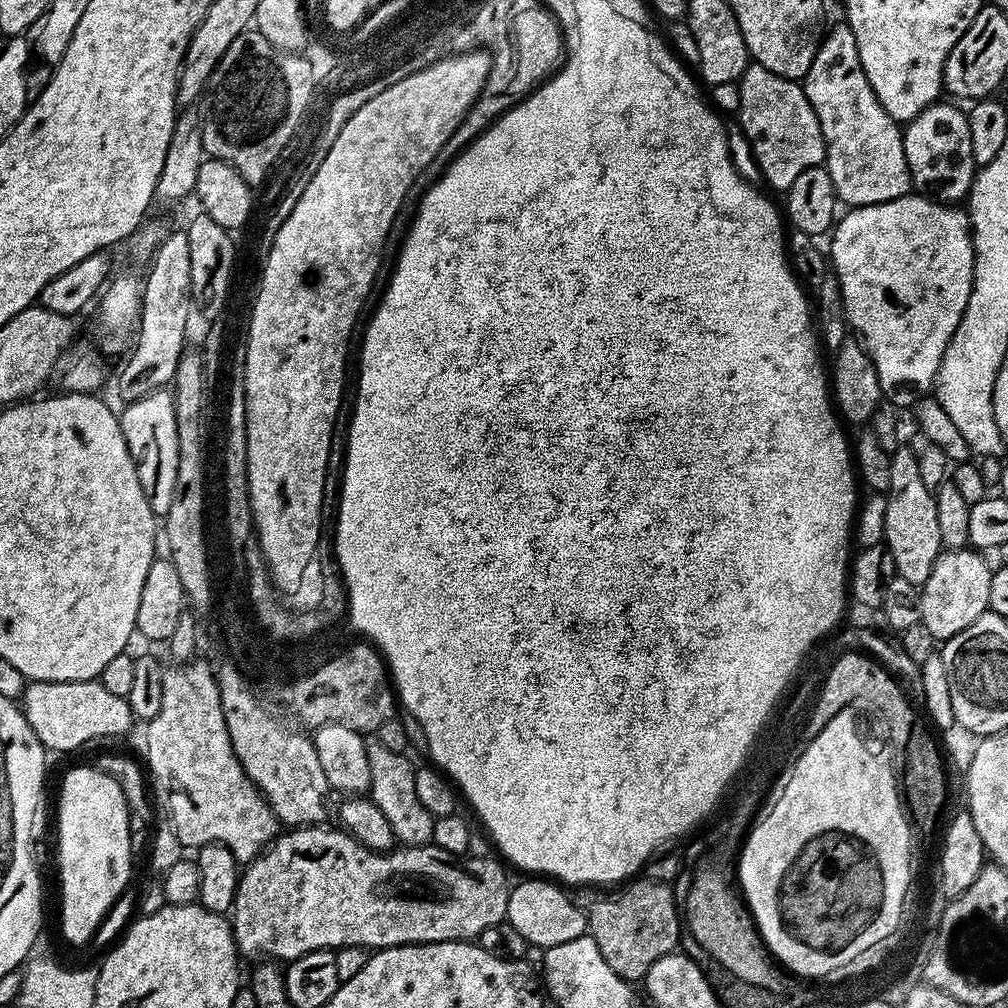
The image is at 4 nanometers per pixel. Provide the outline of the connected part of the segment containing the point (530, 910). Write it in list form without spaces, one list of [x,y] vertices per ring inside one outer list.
[[[536,878],[533,884],[524,884],[512,893],[512,914],[510,923],[526,938],[528,945],[544,948],[546,951],[556,949],[575,940],[593,935],[594,920],[564,887],[556,882],[543,884],[543,879]]]

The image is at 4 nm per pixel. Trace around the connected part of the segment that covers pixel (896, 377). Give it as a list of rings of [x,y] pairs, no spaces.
[[[909,194],[874,206],[849,207],[830,232],[830,268],[840,285],[847,327],[857,332],[855,335],[868,349],[874,370],[878,370],[883,399],[901,410],[933,391],[946,346],[950,346],[950,338],[954,338],[954,330],[958,330],[958,322],[962,322],[962,314],[970,302],[976,251],[969,213],[961,208]]]

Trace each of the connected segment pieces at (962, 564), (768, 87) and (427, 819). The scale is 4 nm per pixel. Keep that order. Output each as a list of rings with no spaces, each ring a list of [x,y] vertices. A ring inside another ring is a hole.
[[[971,547],[941,551],[934,562],[930,578],[920,588],[922,616],[920,623],[934,634],[938,642],[949,640],[954,634],[966,630],[983,612],[989,611],[990,582],[993,569],[983,560],[979,551]]]
[[[755,62],[740,75],[740,128],[752,147],[752,156],[772,188],[786,190],[802,174],[802,170],[821,167],[825,163],[824,135],[818,118],[806,98],[803,87],[787,80],[774,70]]]
[[[375,742],[368,744],[368,757],[372,779],[370,799],[376,803],[378,810],[382,810],[382,814],[386,814],[397,841],[404,846],[431,845],[434,817],[430,810],[426,810],[426,806],[422,806],[422,802],[418,802],[418,794],[414,791],[416,768],[407,760],[409,757],[402,752],[386,750],[386,746]]]

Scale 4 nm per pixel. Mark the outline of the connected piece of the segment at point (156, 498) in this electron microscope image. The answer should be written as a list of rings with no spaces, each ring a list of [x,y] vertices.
[[[171,391],[152,392],[140,400],[131,401],[125,412],[119,413],[122,434],[126,438],[126,446],[130,450],[132,460],[136,463],[138,482],[142,482],[142,490],[150,502],[157,517],[163,518],[170,510],[170,502],[174,498],[174,478],[178,478],[178,422],[174,416],[174,402]]]

